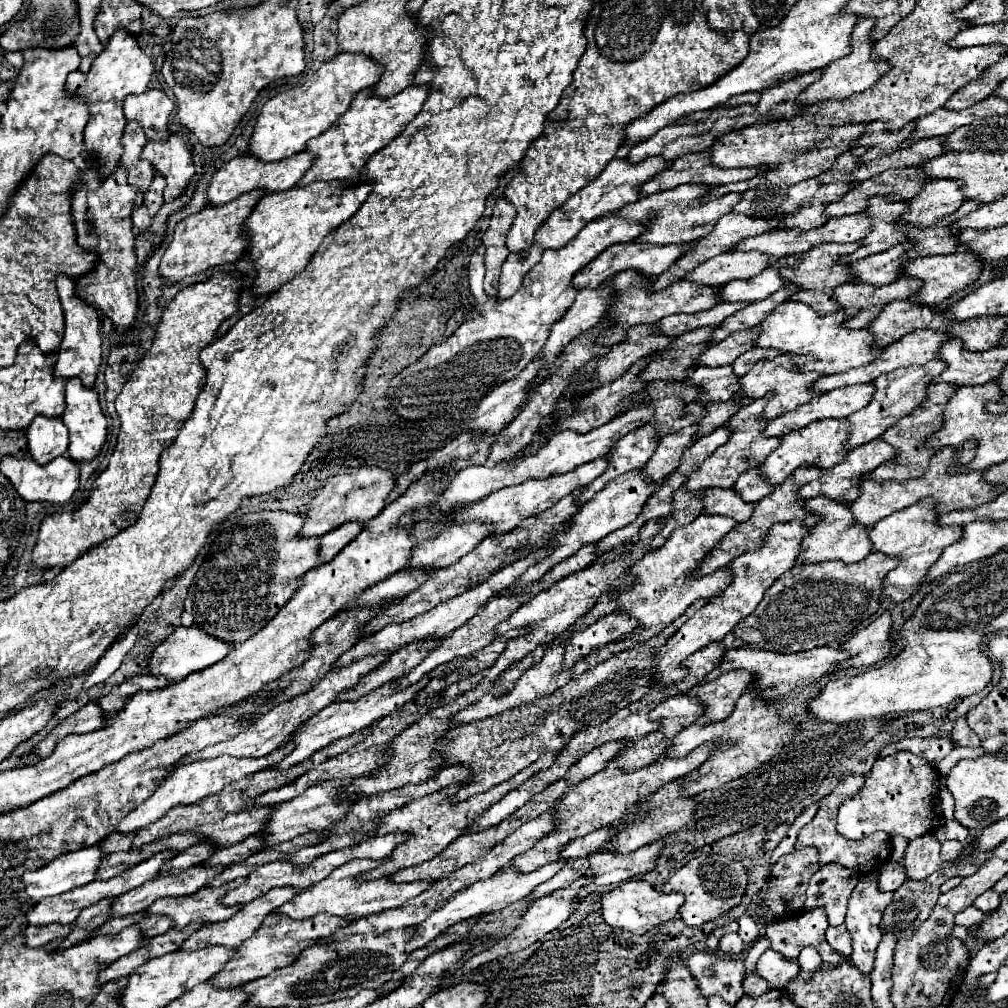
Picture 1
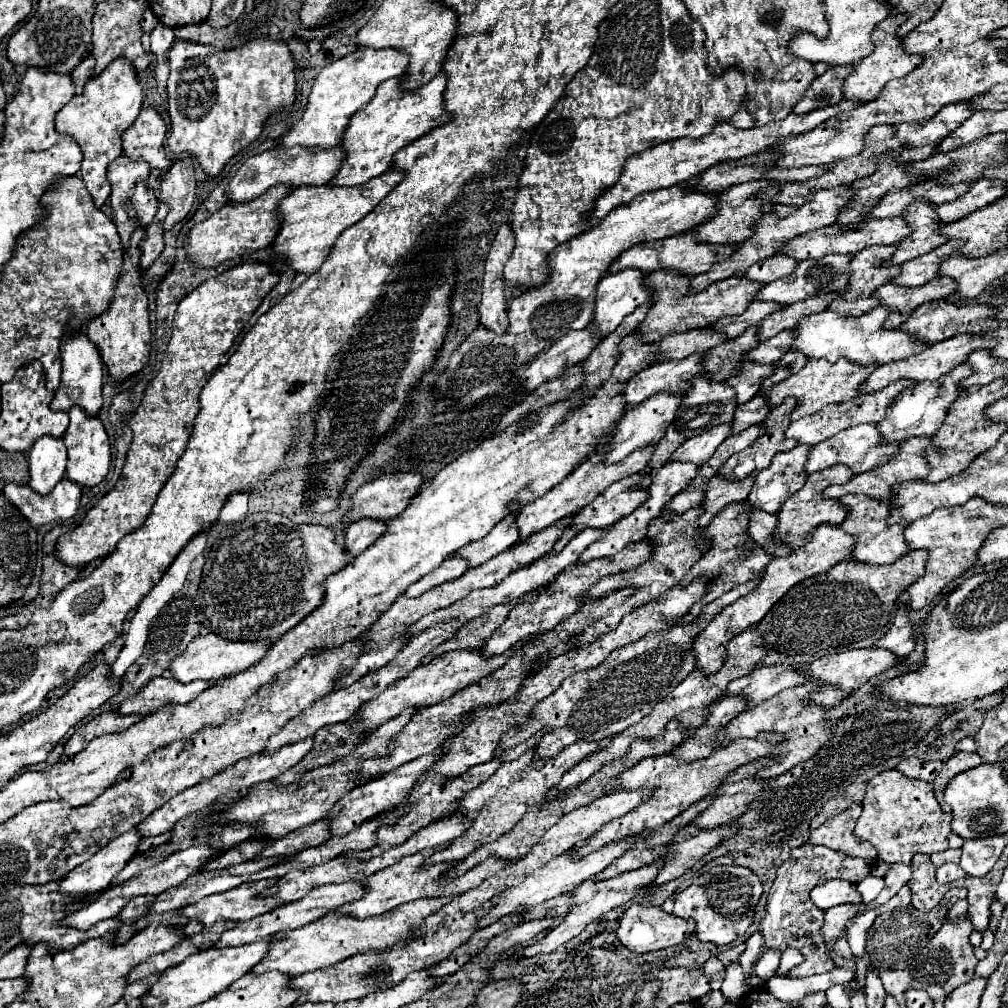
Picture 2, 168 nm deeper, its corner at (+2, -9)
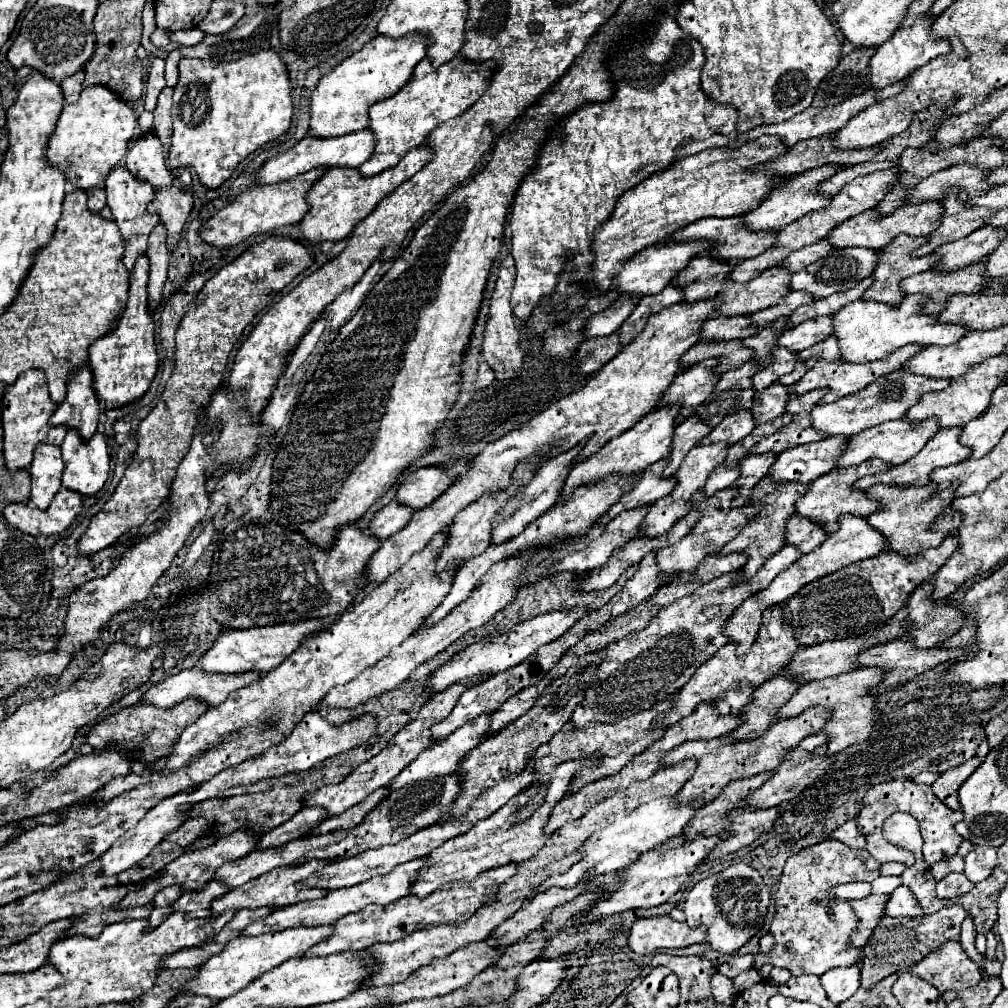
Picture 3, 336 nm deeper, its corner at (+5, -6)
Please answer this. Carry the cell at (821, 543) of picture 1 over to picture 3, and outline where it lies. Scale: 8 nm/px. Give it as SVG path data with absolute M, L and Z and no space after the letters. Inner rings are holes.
M876 484L866 492L872 500L878 500L882 504L882 510L868 516L868 522L886 536L886 540L894 552L914 558L916 554L920 554L926 548L938 548L942 544L942 540L960 526L962 518L952 508L956 488L958 488L956 484L952 484L950 488L944 488L944 490L938 490L936 484L926 484L920 488Z

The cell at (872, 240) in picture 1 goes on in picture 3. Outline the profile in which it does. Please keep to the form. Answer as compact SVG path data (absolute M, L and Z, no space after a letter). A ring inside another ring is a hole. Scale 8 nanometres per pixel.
M952 188L946 194L942 204L944 204L944 216L938 224L938 230L928 236L928 244L924 244L924 248L918 248L914 252L916 256L928 256L938 246L968 236L970 232L982 228L994 216L994 210L990 208L974 208L974 206L968 208L964 202L958 200L956 188Z

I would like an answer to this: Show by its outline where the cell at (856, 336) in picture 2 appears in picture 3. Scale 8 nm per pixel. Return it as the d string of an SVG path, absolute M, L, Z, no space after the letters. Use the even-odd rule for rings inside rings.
M910 294L906 296L906 300L902 300L896 306L858 300L854 304L848 304L848 308L840 308L840 312L834 314L834 336L838 338L842 358L846 362L872 362L886 358L888 354L892 354L894 350L906 344L948 346L958 342L962 336L966 336L968 332L966 326L940 324L936 316L920 314L926 300L928 296L924 294Z

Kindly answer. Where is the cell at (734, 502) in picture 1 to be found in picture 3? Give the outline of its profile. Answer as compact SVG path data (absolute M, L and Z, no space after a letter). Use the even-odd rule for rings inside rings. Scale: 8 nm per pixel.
M792 516L788 520L788 544L796 544L804 554L816 550L826 540L824 528L804 516Z

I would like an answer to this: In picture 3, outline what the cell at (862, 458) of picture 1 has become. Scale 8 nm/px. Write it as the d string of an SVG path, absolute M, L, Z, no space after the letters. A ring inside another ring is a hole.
M942 428L932 440L928 440L928 444L912 460L908 460L902 466L894 466L888 472L882 472L882 474L876 474L876 476L864 476L862 480L858 480L854 484L854 488L868 490L874 484L892 484L892 486L924 486L924 484L928 484L930 482L930 474L932 474L934 468L964 462L972 454L972 450L968 446L960 444L960 440L958 440L960 434L962 434L962 428Z

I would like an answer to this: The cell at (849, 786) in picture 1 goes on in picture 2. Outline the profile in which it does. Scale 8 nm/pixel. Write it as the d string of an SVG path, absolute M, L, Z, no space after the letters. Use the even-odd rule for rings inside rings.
M851 803L845 811L827 819L821 827L813 829L807 843L825 845L833 851L841 851L849 857L861 857L861 859L867 859L871 863L877 861L875 847L871 847L871 843L867 843L867 841L853 837L853 825L855 825L859 815L861 815L861 805Z

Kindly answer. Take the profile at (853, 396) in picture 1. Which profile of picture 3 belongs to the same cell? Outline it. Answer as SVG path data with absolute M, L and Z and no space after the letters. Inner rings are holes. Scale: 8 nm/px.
M894 370L890 374L880 376L878 380L868 384L864 390L860 390L852 396L844 396L838 402L832 402L832 404L816 406L810 416L812 416L814 428L824 432L824 434L854 436L854 434L866 430L866 428L878 426L882 422L904 418L906 412L922 398L922 394L940 392L940 390L946 390L948 386L950 386L948 378L928 378L928 376L912 374L908 370Z

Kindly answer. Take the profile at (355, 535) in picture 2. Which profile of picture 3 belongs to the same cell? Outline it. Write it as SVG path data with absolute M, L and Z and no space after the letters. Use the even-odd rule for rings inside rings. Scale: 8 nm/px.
M392 500L388 506L384 506L372 520L370 530L374 536L380 536L380 540L390 538L392 534L396 534L398 530L402 530L410 518L412 518L414 510L410 506L404 506L396 500Z

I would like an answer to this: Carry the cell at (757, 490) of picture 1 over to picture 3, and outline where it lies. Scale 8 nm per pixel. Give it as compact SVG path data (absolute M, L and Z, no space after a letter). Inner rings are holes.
M830 436L820 442L784 450L768 474L774 480L810 484L838 466L838 456L844 452L846 442L846 436Z

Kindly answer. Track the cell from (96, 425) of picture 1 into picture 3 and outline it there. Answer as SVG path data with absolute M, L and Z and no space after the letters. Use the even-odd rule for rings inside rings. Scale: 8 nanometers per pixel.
M68 432L60 450L64 460L64 488L82 496L92 496L102 490L110 472L110 456L102 434L96 432L88 442L84 442L76 432Z

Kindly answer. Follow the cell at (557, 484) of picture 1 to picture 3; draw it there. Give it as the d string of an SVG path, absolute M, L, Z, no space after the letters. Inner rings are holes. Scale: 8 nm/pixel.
M672 402L672 404L666 404L666 406L660 406L656 410L652 410L650 414L646 414L634 428L626 430L624 434L612 438L610 442L606 442L596 454L592 454L590 458L578 462L568 480L566 480L566 486L564 486L564 492L560 496L558 502L564 502L568 500L574 490L582 484L590 484L590 482L596 482L596 480L602 480L610 474L632 474L632 472L642 472L646 470L650 464L662 460L662 458L668 458L670 452L672 452L672 432L674 432L674 422L676 422L676 416L680 414L680 408L682 408L682 402Z

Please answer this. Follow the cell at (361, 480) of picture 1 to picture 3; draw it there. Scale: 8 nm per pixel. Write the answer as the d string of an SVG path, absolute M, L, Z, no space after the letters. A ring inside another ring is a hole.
M418 468L416 472L406 474L406 482L400 484L396 500L414 510L426 508L436 500L436 496L446 492L452 482L456 482L456 476L450 476L444 468Z

